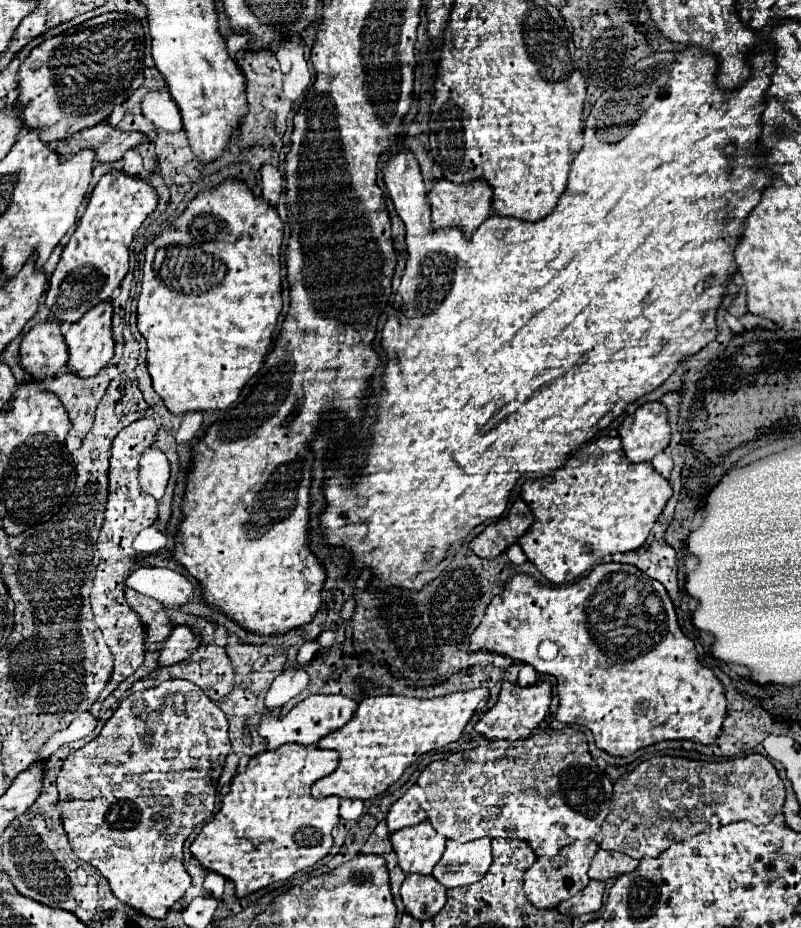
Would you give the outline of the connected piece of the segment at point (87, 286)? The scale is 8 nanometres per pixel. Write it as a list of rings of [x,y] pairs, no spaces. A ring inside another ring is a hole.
[[[111,171],[93,189],[87,209],[77,223],[49,279],[45,307],[61,323],[77,323],[89,309],[107,301],[129,269],[129,245],[145,217],[157,207],[157,193],[147,181]]]

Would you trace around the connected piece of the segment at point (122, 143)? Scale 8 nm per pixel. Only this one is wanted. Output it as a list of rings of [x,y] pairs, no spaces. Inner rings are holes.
[[[101,123],[93,129],[83,129],[81,133],[75,133],[73,137],[59,141],[55,145],[55,151],[61,159],[67,159],[83,149],[93,149],[95,159],[99,163],[111,163],[121,159],[121,155],[139,143],[145,141],[143,133],[123,133],[119,129],[109,127],[107,123]]]

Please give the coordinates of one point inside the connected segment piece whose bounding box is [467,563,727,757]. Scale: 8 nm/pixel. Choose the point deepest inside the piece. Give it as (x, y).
(612, 641)

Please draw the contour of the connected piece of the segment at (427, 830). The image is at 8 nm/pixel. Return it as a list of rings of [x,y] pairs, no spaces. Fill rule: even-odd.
[[[427,821],[415,827],[405,827],[391,835],[391,845],[397,853],[399,867],[407,875],[431,875],[445,851],[445,841],[447,839],[441,837]]]

